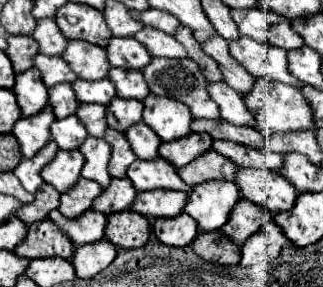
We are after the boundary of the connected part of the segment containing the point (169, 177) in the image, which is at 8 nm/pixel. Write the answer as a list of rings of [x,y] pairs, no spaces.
[[[163,157],[143,161],[137,159],[129,165],[127,177],[133,181],[137,191],[151,191],[151,189],[175,189],[175,191],[191,191],[189,185],[181,181],[177,169],[165,161]]]

